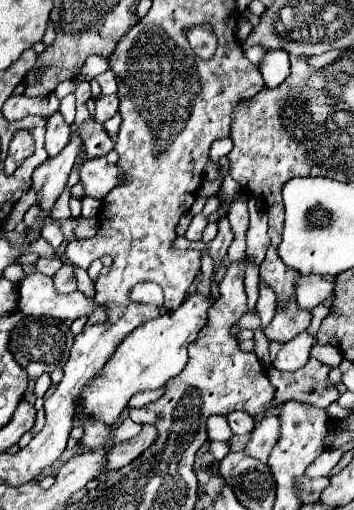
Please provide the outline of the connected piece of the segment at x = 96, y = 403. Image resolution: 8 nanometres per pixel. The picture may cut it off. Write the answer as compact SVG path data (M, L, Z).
M193 293L183 301L183 305L177 311L163 313L157 319L151 319L133 329L117 347L115 355L105 363L101 373L81 393L79 405L83 407L83 413L87 417L97 417L107 425L113 425L119 413L127 407L131 395L135 395L137 391L159 389L177 373L181 373L187 361L187 345L197 337L197 333L207 323L209 309L213 307L213 303L215 297L211 293Z

